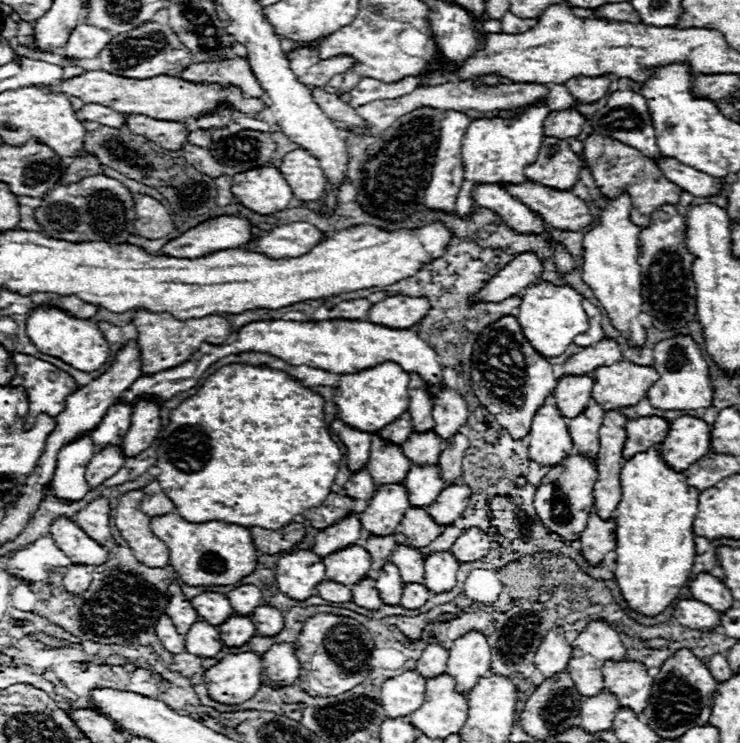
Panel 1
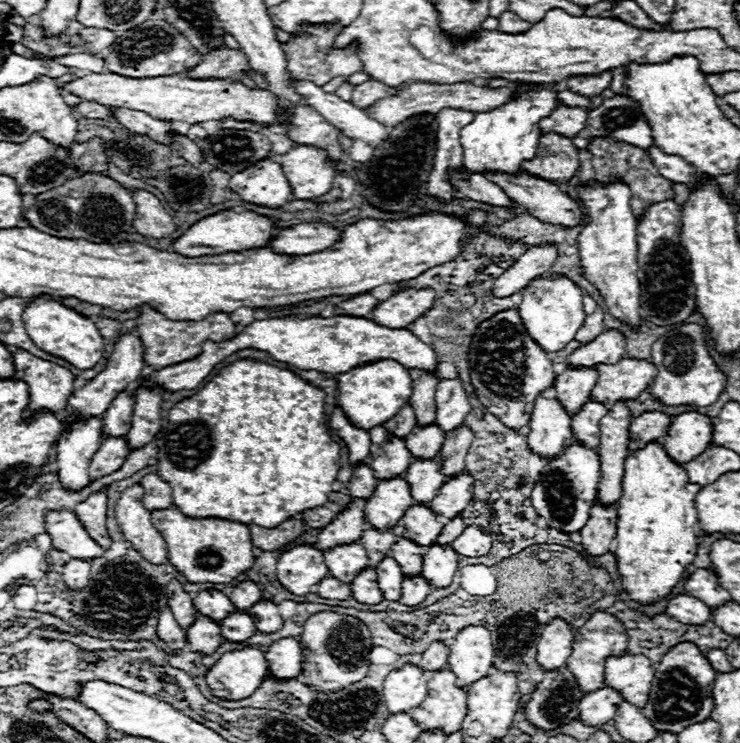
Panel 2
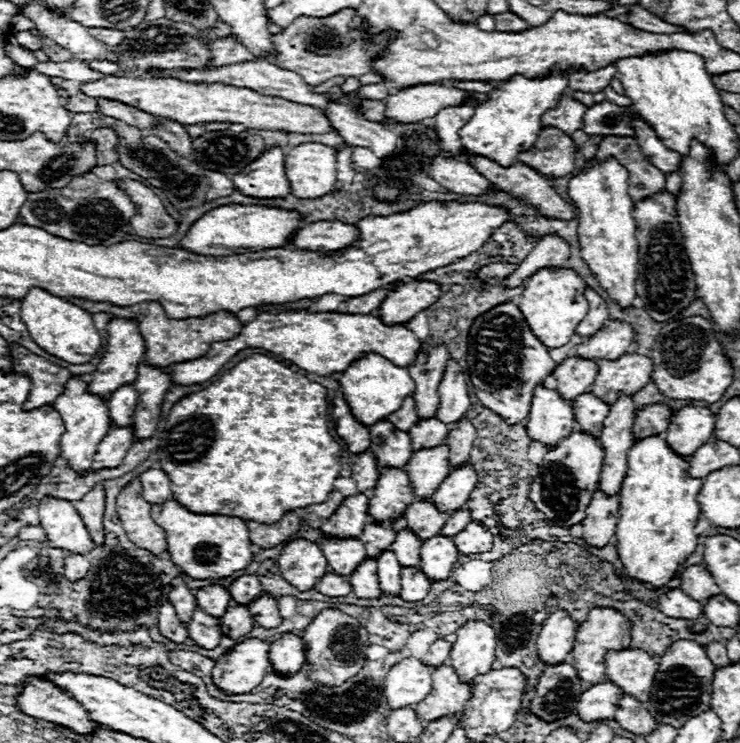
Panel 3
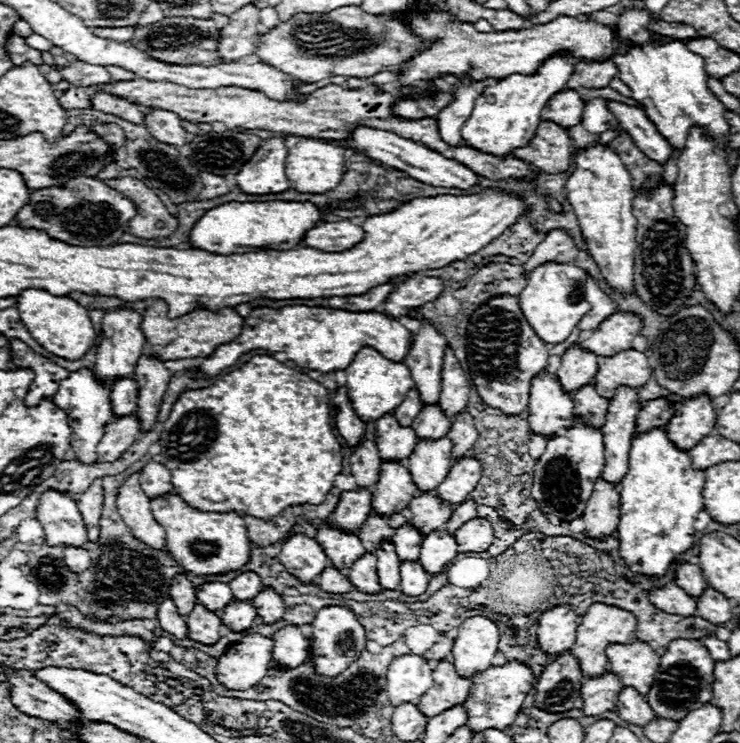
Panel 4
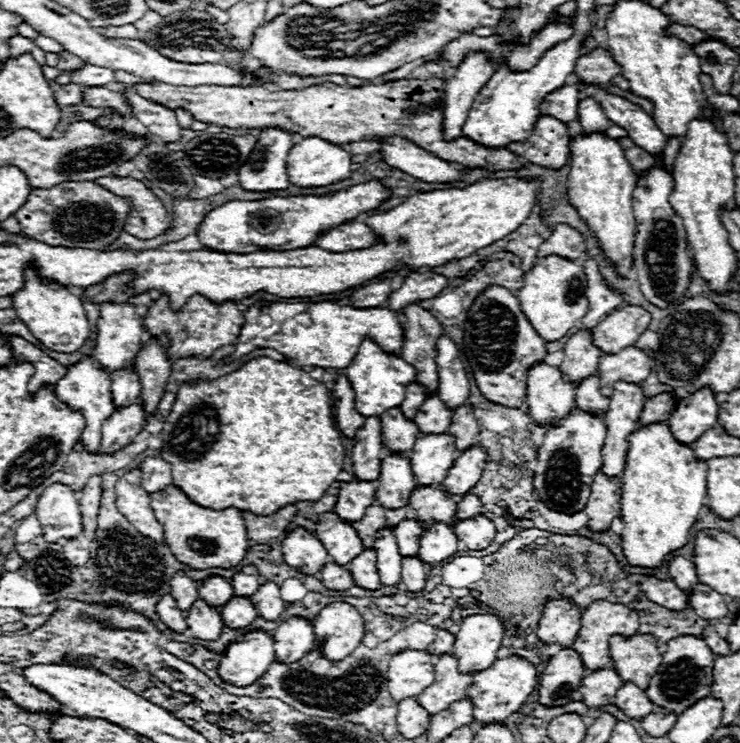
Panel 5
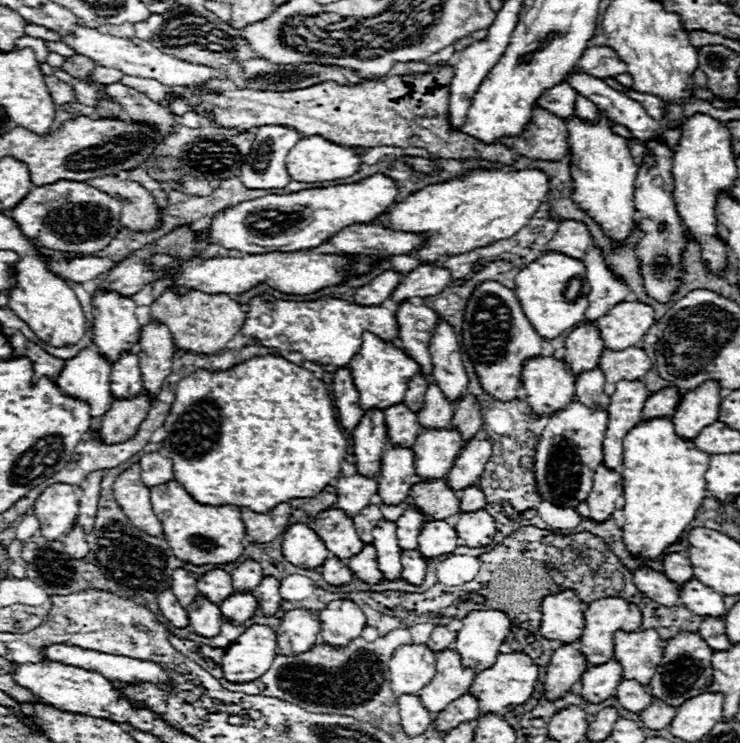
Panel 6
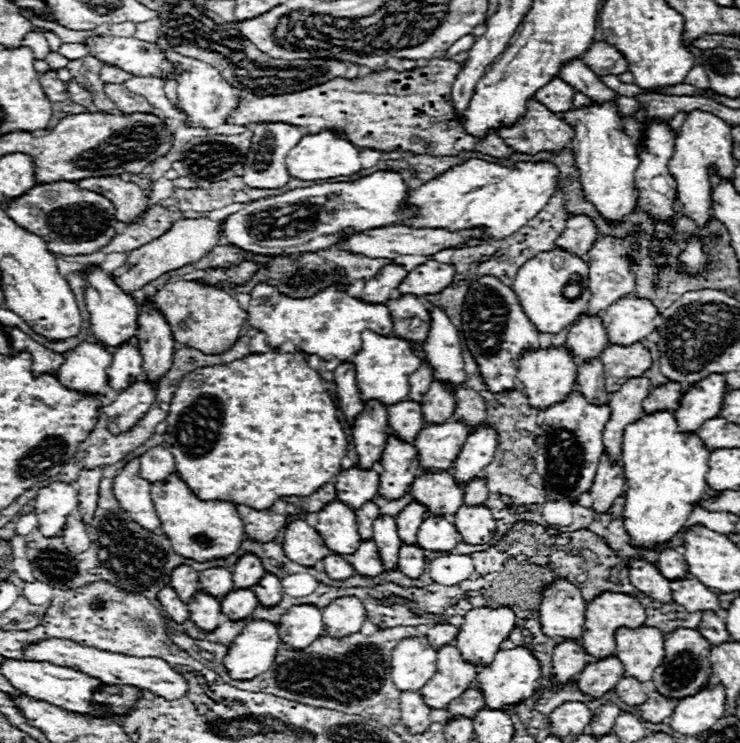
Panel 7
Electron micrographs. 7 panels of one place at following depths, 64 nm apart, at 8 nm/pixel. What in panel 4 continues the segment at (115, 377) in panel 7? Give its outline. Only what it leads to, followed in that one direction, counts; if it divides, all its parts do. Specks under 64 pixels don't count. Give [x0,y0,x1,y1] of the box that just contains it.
[110,380,138,416]

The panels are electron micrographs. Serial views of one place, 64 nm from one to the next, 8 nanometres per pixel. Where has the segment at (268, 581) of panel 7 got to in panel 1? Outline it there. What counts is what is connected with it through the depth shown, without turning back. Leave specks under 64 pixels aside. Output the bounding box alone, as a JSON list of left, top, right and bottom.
[250,606,284,638]

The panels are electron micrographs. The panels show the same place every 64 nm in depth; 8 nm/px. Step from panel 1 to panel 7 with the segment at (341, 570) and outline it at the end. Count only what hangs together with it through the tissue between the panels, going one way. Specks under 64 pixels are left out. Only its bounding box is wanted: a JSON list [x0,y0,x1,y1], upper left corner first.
[316,500,362,554]

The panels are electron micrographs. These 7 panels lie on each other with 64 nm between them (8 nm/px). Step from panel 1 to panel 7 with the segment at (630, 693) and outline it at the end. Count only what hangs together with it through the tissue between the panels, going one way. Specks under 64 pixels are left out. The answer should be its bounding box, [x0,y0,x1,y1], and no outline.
[616,628,664,682]

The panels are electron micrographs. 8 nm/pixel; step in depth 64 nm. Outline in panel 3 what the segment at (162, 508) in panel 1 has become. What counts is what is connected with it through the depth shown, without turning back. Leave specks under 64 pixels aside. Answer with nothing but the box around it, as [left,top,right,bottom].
[140,468,172,504]

